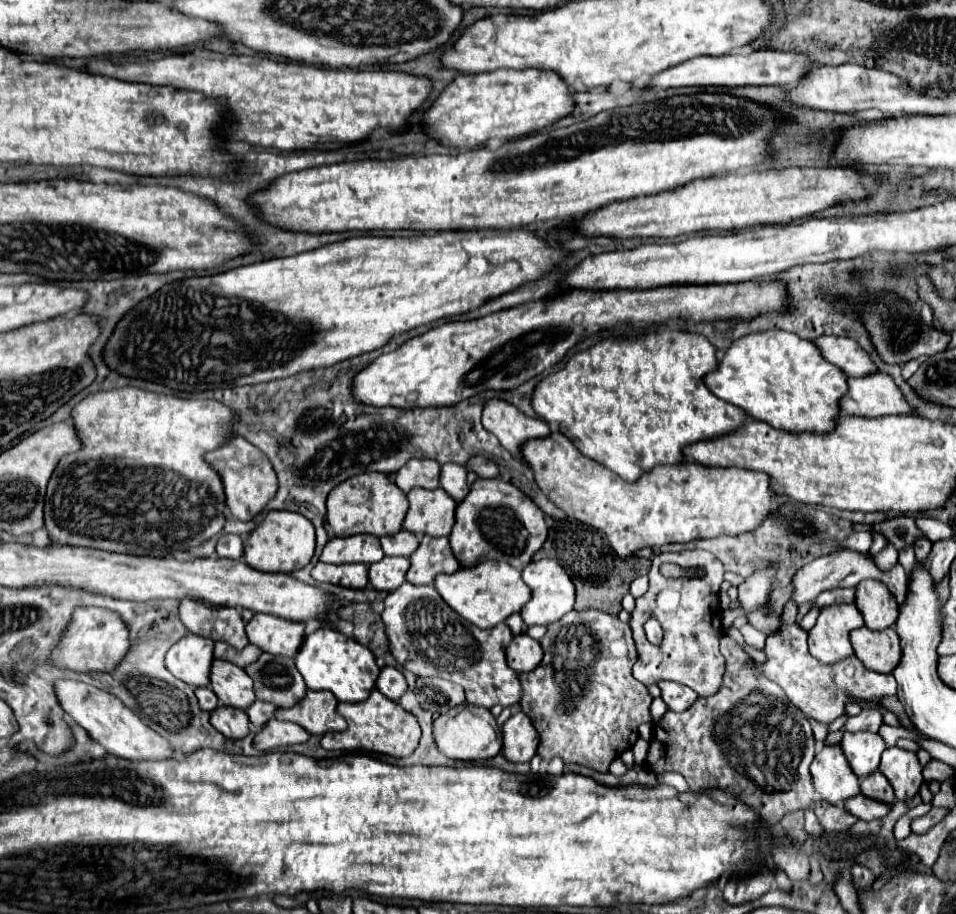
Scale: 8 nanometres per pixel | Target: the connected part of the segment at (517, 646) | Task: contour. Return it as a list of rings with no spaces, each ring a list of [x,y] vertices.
[[[527,634],[513,636],[513,642],[507,646],[507,664],[517,674],[535,670],[539,666],[541,658],[543,658],[541,644]]]

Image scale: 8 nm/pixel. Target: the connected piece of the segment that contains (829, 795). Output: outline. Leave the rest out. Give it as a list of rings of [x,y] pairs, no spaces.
[[[839,744],[823,746],[821,752],[815,754],[811,776],[819,798],[825,802],[845,802],[861,792],[859,778],[849,768]]]

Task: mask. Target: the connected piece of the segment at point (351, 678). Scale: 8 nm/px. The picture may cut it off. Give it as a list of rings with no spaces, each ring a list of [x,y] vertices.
[[[319,628],[311,632],[295,658],[295,666],[305,678],[307,688],[329,690],[339,702],[363,702],[375,688],[379,676],[379,666],[375,664],[371,650],[359,644],[355,638],[347,638],[333,628]]]

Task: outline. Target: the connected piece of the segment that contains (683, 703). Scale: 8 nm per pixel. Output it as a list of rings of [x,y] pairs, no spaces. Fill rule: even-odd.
[[[659,682],[657,686],[661,688],[661,698],[667,702],[669,710],[673,712],[689,710],[689,706],[693,706],[693,702],[699,698],[695,690],[689,690],[687,686],[681,686],[675,682]]]

